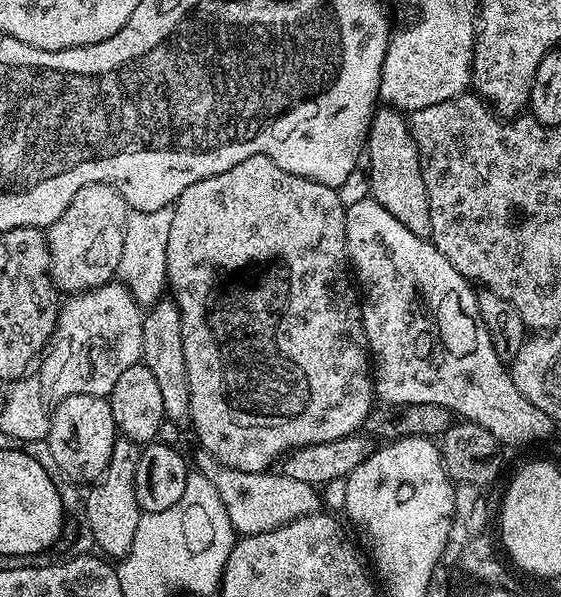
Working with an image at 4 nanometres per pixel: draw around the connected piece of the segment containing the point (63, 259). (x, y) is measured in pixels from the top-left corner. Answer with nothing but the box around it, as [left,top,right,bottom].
[45,183,128,293]

